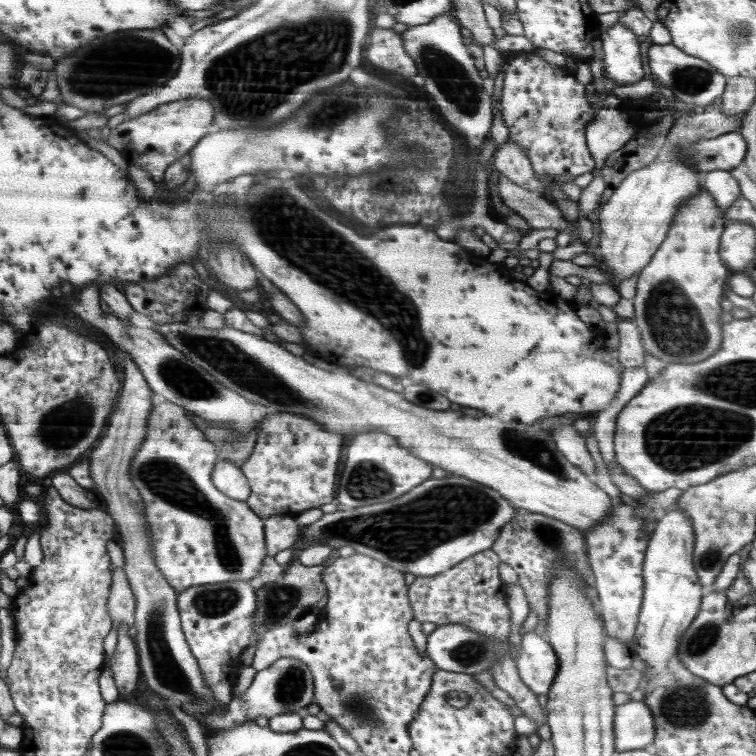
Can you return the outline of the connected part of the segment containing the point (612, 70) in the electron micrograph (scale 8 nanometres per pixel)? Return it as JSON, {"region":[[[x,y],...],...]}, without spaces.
{"region":[[[618,21],[608,31],[601,33],[604,51],[604,73],[618,83],[618,86],[631,85],[644,78],[644,68],[640,55],[638,36]]]}

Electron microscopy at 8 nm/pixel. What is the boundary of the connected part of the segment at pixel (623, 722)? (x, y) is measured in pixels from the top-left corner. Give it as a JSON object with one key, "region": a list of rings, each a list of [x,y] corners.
{"region":[[[631,700],[616,708],[616,750],[651,748],[656,736],[655,716],[646,702]]]}

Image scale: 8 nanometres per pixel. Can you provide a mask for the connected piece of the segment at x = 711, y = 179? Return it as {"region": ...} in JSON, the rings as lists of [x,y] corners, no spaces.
{"region":[[[727,170],[707,172],[703,175],[702,185],[715,196],[714,200],[724,214],[741,195],[738,181]]]}

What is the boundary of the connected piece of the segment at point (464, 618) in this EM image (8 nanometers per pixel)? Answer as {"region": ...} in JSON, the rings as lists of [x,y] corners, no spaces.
{"region":[[[491,549],[476,553],[434,577],[416,575],[411,585],[411,605],[416,620],[436,625],[464,623],[492,639],[510,638],[510,608],[506,606],[506,588],[498,576],[499,556]]]}

